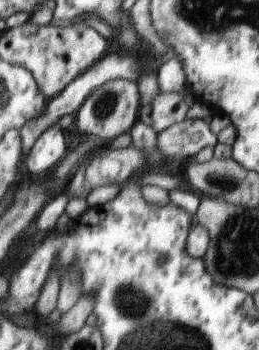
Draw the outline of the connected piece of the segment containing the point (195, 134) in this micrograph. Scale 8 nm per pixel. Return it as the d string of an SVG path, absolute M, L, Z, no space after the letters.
M202 119L182 120L156 134L156 148L162 158L190 158L200 148L213 147L215 134L208 129L208 121Z

